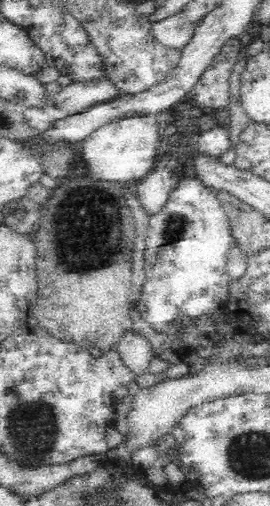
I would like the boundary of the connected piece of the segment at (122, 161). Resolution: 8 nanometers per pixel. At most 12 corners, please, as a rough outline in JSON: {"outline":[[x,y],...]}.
{"outline":[[131,112],[82,139],[86,175],[128,182],[158,157],[160,118]]}

